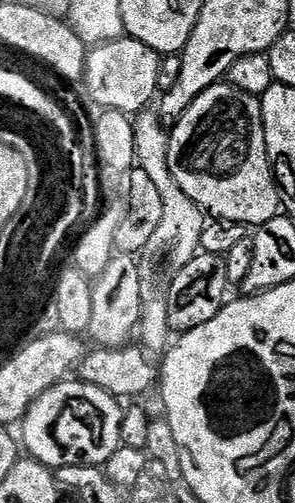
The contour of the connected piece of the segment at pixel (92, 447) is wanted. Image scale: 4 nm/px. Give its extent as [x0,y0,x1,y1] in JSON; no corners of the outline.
[22,379,124,471]

